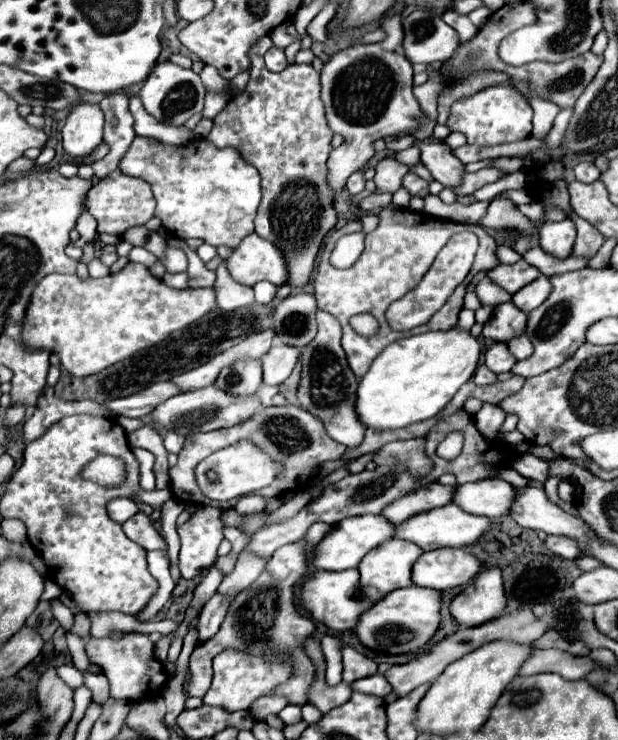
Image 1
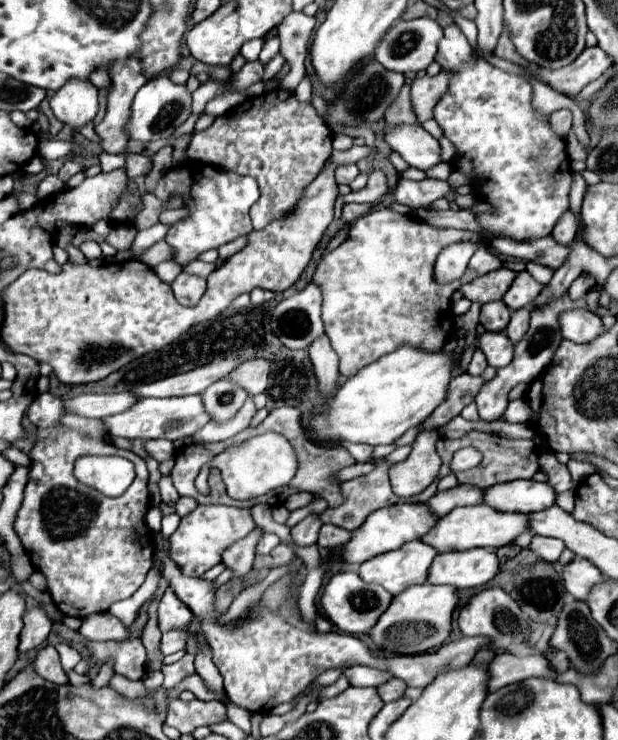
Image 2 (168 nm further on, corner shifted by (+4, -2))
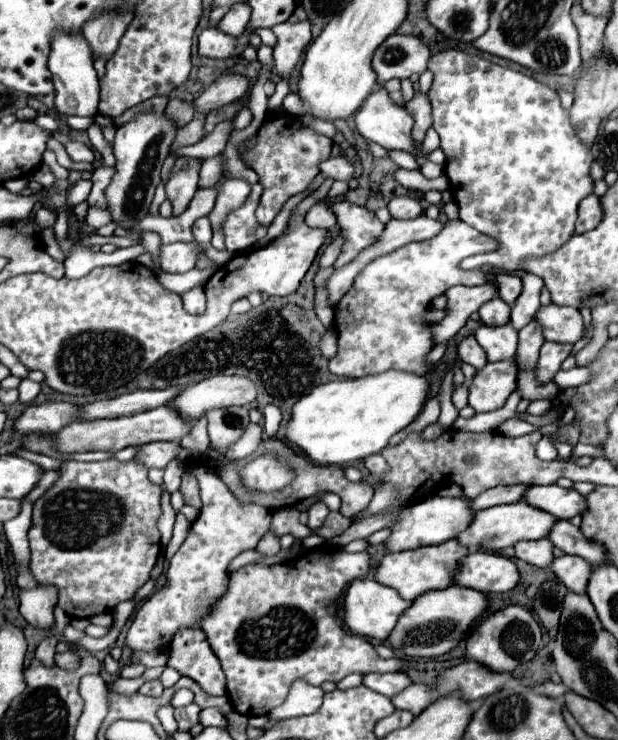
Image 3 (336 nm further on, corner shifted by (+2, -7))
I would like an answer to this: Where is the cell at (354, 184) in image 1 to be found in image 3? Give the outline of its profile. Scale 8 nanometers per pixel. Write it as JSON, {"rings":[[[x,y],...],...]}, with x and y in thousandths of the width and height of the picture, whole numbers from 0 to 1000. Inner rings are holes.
{"rings":[[[536,211],[523,222],[516,222],[516,230],[523,238],[536,238],[542,243],[565,246],[571,241],[571,222],[558,211]]]}

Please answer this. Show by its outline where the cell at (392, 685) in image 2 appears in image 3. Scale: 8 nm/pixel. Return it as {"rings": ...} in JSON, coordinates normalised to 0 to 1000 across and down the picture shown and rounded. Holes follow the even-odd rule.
{"rings":[[[665,924],[642,943],[636,943],[636,951],[646,959],[662,959],[672,968],[678,968],[701,946],[704,946],[704,941],[697,938],[697,932],[688,924]]]}

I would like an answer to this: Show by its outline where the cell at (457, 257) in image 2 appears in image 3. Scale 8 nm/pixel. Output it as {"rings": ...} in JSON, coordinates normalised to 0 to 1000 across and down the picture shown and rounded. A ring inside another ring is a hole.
{"rings":[[[717,68],[704,76],[697,76],[694,95],[701,97],[701,114],[691,124],[691,132],[697,135],[697,143],[701,143],[701,173],[714,186],[714,203],[723,208],[720,235],[723,235],[730,251],[743,254],[743,257],[730,257],[730,262],[733,262],[739,278],[743,278],[743,295],[749,300],[756,300],[759,305],[765,305],[769,311],[775,311],[778,316],[788,316],[788,319],[794,319],[807,327],[807,335],[798,338],[798,341],[785,341],[785,343],[752,349],[746,354],[746,362],[759,365],[759,362],[794,359],[794,362],[807,362],[807,365],[820,365],[820,368],[837,368],[837,365],[846,365],[843,357],[853,351],[853,346],[875,349],[875,346],[885,346],[892,341],[898,341],[905,332],[914,330],[914,324],[921,324],[930,316],[934,278],[947,265],[953,265],[960,259],[960,241],[956,241],[960,208],[956,208],[956,200],[943,197],[943,192],[934,186],[930,173],[924,170],[921,151],[911,149],[911,143],[905,138],[905,127],[898,122],[892,122],[888,116],[862,108],[853,100],[843,100],[843,97],[827,95],[827,92],[814,92],[814,89],[798,86],[785,78],[762,76],[762,73],[752,73],[746,68]]]}

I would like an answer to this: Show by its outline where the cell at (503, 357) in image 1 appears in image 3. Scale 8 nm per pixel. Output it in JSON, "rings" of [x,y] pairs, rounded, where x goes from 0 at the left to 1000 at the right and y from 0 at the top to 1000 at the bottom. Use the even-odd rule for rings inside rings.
{"rings":[[[778,438],[769,449],[772,462],[788,476],[791,489],[827,486],[837,473],[837,446],[827,438],[817,441],[785,441]]]}

